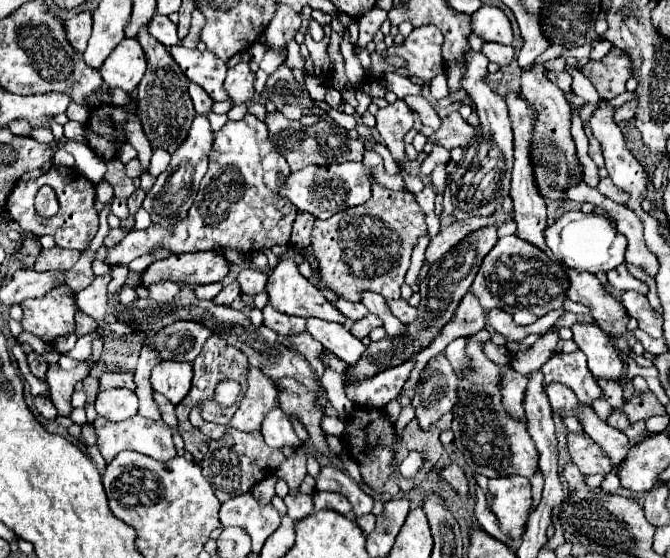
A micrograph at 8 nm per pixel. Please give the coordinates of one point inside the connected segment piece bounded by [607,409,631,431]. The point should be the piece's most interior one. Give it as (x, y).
(618, 420)

